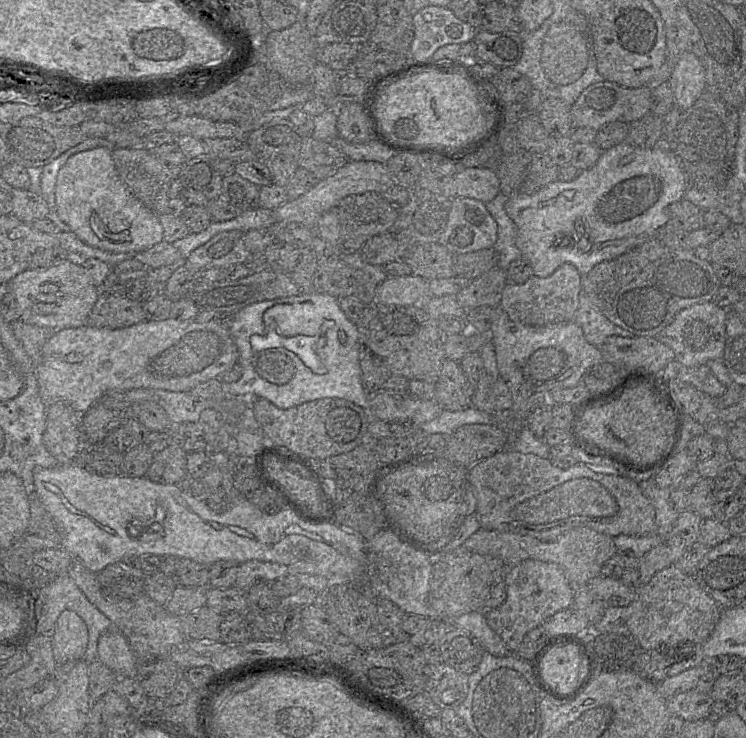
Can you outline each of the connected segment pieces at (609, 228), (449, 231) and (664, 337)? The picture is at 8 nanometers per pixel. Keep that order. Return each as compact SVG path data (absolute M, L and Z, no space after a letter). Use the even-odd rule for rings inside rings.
M626 140L614 147L602 151L598 161L591 168L582 170L578 177L572 181L557 180L545 185L533 194L523 194L517 192L514 195L509 196L505 204L505 210L517 226L516 245L521 251L521 256L531 265L534 275L538 277L547 277L562 264L571 263L577 268L582 276L588 274L595 265L603 261L617 258L618 256L654 238L656 235L656 230L669 221L669 206L672 203L683 199L685 188L684 174L679 165L678 159L674 153L666 147L665 144L659 144L652 148L641 148ZM576 220L583 222L583 224L579 224L577 226L577 232L574 229L574 222Z
M456 196L439 243L453 255L465 254L493 247L497 234L498 225L480 200Z
M703 302L693 304L682 309L674 320L666 326L656 338L663 344L670 347L675 354L677 365L686 367L706 365L710 360L721 360L725 346L725 325L728 309L719 307L715 302Z

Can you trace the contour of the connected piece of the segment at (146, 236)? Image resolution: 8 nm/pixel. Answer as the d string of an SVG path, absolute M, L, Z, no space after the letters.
M107 147L71 156L58 172L55 210L80 240L101 250L136 254L163 242L159 216L146 207L120 178Z

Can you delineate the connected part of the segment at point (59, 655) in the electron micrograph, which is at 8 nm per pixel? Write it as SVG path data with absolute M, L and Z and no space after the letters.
M63 611L51 636L52 652L57 665L84 660L88 648L88 636L84 620L74 611Z

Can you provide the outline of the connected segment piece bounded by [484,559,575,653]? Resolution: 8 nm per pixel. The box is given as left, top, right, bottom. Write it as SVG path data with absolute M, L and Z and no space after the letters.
M527 559L507 568L504 581L507 587L505 601L498 607L484 610L489 627L505 643L510 653L515 653L524 636L541 626L555 613L572 607L575 588L563 568L552 562Z

